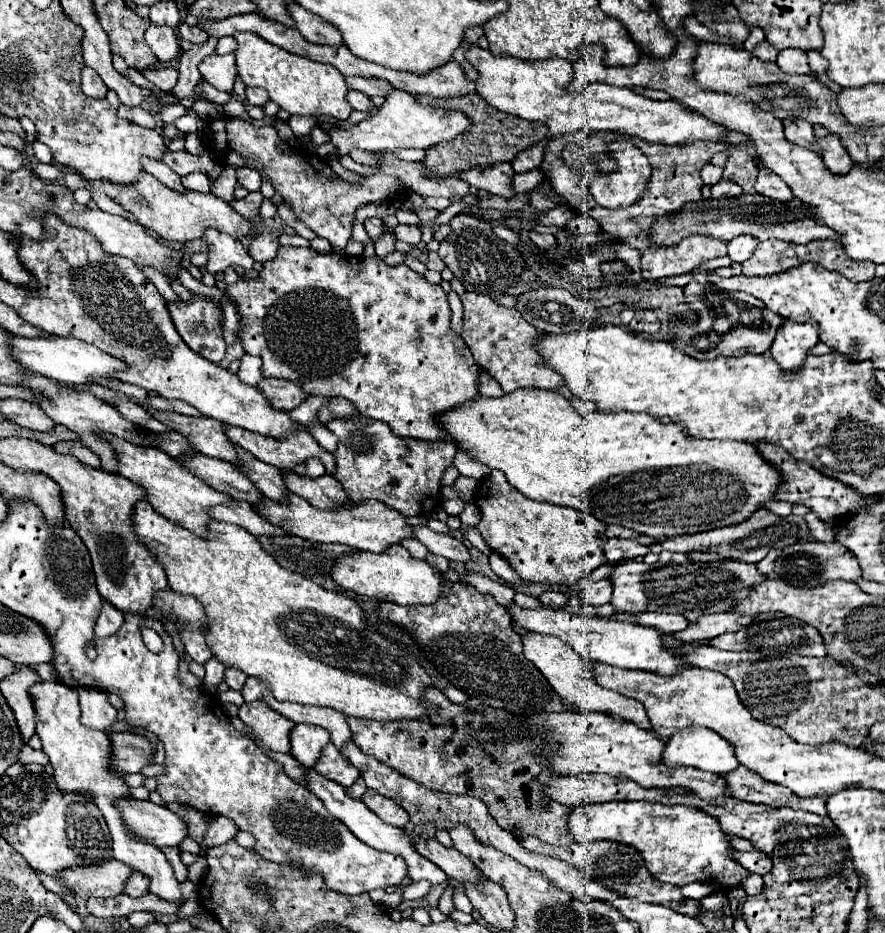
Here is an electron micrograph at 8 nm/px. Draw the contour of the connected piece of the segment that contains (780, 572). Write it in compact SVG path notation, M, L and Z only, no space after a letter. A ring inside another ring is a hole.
M803 541L803 543L789 545L777 557L773 573L777 579L781 579L793 587L807 587L807 589L813 589L825 581L859 581L859 579L863 579L863 571L861 571L861 565L857 563L857 557L847 547L841 547L837 541L833 541L833 543Z

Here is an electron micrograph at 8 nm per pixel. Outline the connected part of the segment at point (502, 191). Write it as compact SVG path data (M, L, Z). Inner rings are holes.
M501 163L497 167L489 167L489 171L463 171L459 177L475 189L485 189L493 195L511 199L517 195L513 189L513 173L511 163Z

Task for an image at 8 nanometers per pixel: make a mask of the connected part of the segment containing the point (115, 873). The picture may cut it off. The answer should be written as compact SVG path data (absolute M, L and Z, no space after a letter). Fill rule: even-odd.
M109 859L101 865L71 867L69 871L63 871L59 875L59 879L65 881L65 885L83 899L115 897L115 895L123 893L125 883L133 873L135 873L133 867L129 867L117 859Z

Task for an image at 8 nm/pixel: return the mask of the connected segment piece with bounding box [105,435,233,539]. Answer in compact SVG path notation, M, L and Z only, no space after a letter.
M111 435L105 437L109 439L109 443L113 443L115 451L119 453L119 475L131 479L133 483L139 483L147 491L149 495L147 501L155 507L155 511L161 511L161 515L181 523L185 529L193 531L203 539L209 535L209 523L211 523L211 515L207 513L207 509L215 505L229 505L233 501L229 493L213 489L159 447L141 447Z

